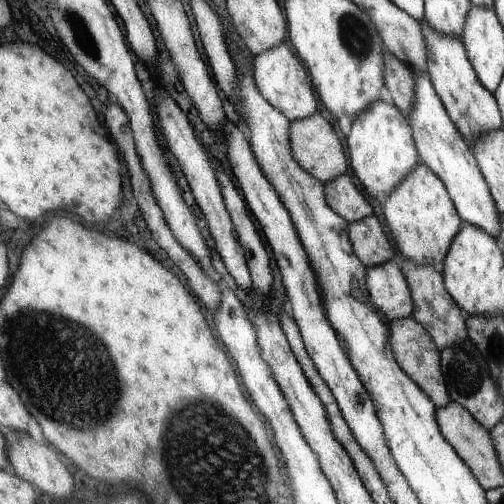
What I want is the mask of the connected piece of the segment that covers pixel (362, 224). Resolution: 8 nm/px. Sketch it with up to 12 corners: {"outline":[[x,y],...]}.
{"outline":[[376,215],[352,221],[355,254],[367,267],[394,258]]}

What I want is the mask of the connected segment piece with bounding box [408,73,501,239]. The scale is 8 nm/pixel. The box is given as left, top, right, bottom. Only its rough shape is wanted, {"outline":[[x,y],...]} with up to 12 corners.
{"outline":[[429,74],[408,116],[464,222],[496,239],[499,209]]}

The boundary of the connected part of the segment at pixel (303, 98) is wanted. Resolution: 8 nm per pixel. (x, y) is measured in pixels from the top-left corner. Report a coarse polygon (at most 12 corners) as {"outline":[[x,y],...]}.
{"outline":[[286,41],[254,56],[259,91],[289,121],[318,110]]}

